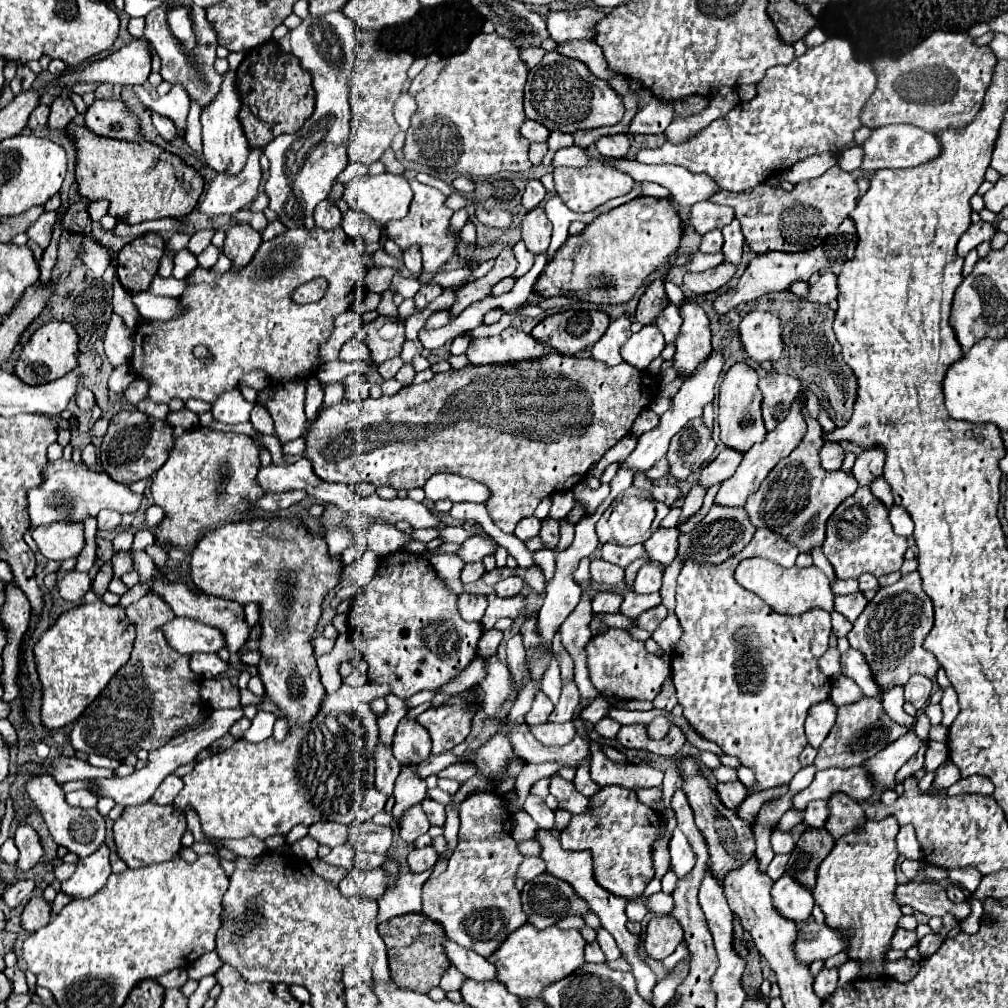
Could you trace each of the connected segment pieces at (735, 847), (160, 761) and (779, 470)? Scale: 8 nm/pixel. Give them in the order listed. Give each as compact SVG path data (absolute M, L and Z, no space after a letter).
M692 756L680 760L680 770L684 774L684 792L688 796L688 802L690 802L692 810L694 810L696 826L704 834L704 838L708 842L708 848L710 848L710 862L708 862L710 872L720 884L724 884L724 876L730 870L736 870L736 868L744 866L754 856L756 844L754 844L752 826L748 822L744 822L742 818L738 818L734 810L728 810L728 808L722 806L718 794L708 786L708 780L702 776L702 772L698 770L696 760Z
M242 708L214 710L214 712L206 718L206 722L200 724L198 728L194 728L194 730L190 730L190 732L184 732L184 734L172 738L166 746L162 746L162 748L150 752L150 760L148 760L146 768L136 770L132 776L126 776L126 778L118 778L118 776L116 776L116 778L110 778L110 780L96 780L94 784L96 784L96 788L98 788L98 796L108 796L108 798L112 798L114 802L118 802L118 804L122 804L122 806L132 806L132 804L144 804L144 802L148 802L148 800L152 798L154 790L160 786L160 782L162 782L168 774L172 774L172 770L176 770L176 768L182 766L182 764L188 764L188 762L196 760L198 752L202 752L204 748L208 748L214 740L222 738L222 736L232 728L232 724L238 722L242 716L244 716Z
M802 402L802 414L808 422L806 436L798 444L798 448L782 458L776 468L768 474L768 478L762 482L760 490L752 494L746 502L746 512L750 516L750 522L756 528L770 528L782 536L786 536L800 552L810 552L814 546L822 546L824 542L824 530L826 520L830 514L838 508L840 502L844 502L848 496L854 494L858 488L858 482L852 478L852 474L846 474L838 470L836 474L828 474L820 462L818 462L818 420L810 416L810 410Z

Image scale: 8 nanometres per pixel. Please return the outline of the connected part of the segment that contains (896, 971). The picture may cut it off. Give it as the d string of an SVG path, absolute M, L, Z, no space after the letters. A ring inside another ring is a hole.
M902 958L898 962L888 962L886 964L886 972L890 978L894 978L896 982L910 982L920 970L920 964L908 958Z

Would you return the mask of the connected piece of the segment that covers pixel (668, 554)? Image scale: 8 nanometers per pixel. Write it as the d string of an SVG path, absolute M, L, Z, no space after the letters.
M658 528L656 534L643 543L644 550L652 560L668 566L677 554L678 534L676 528Z

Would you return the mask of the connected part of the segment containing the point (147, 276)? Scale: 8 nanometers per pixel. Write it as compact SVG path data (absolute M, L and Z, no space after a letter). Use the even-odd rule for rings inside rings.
M144 234L126 244L118 254L118 280L130 294L150 288L160 258L164 256L164 240L160 234Z

